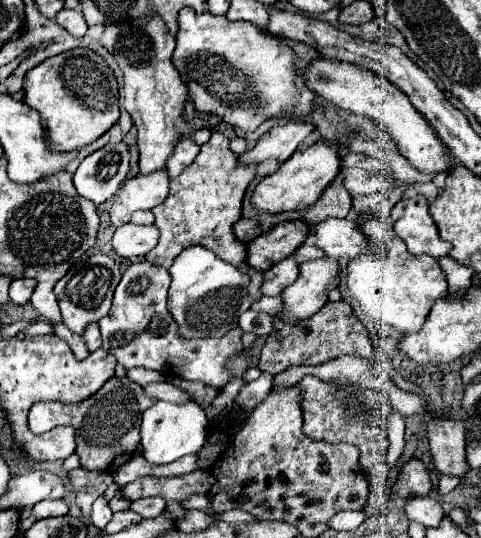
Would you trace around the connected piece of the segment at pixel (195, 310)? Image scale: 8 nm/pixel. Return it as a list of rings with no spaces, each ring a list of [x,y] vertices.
[[[201,245],[185,247],[175,257],[169,273],[173,277],[169,287],[169,311],[179,325],[181,337],[223,337],[237,327],[241,313],[253,305],[253,299],[247,293],[249,275]]]

